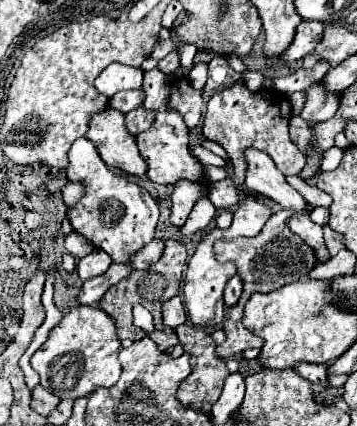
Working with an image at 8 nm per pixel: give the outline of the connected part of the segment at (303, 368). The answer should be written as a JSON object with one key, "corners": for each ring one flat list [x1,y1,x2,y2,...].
{"corners":[[297,363,293,369,317,387,323,387,323,384,328,383,327,365,325,364]]}

